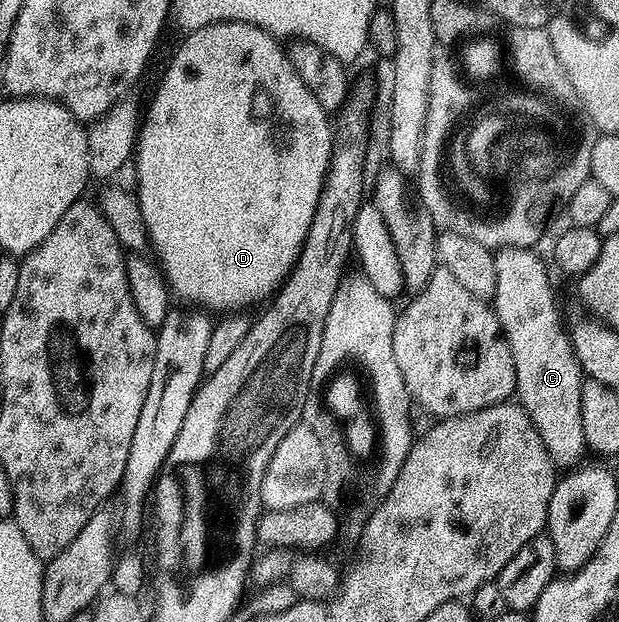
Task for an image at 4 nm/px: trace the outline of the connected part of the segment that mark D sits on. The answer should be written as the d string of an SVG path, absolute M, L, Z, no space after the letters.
M214 23L186 32L182 38L183 44L172 53L171 60L159 79L159 88L156 89L151 104L148 107L146 104L145 114L138 127L133 168L135 167L135 175L139 178L137 194L141 217L145 217L145 229L151 238L151 247L156 251L154 254L157 256L158 266L176 300L211 313L243 313L248 310L246 307L251 307L254 303L262 304L270 300L295 268L305 237L309 233L309 225L313 221L313 213L317 209L317 201L321 197L323 182L327 180L327 166L331 163L333 123L328 112L317 105L313 93L305 89L305 81L297 77L293 65L287 59L284 44L268 31L262 31L260 27L248 23Z

